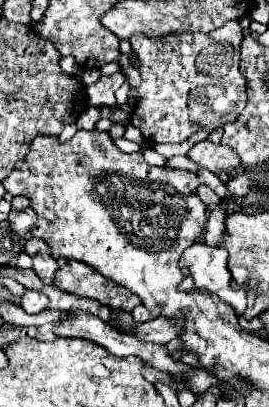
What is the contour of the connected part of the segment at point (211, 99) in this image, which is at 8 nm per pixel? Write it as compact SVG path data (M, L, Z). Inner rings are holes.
M227 21L211 33L171 33L163 39L151 39L135 33L129 43L141 65L139 101L133 111L133 125L153 143L181 143L197 131L215 131L239 117L247 103L245 77L239 73L241 27Z

